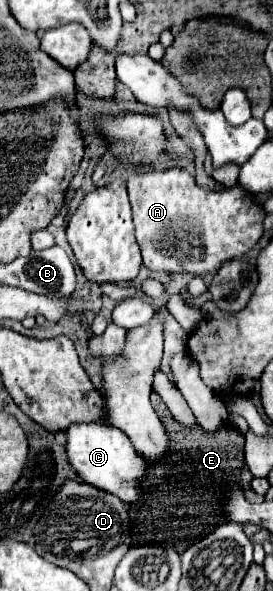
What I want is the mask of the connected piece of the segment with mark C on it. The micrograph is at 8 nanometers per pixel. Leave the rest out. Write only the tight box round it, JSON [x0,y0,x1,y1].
[65,422,147,504]

